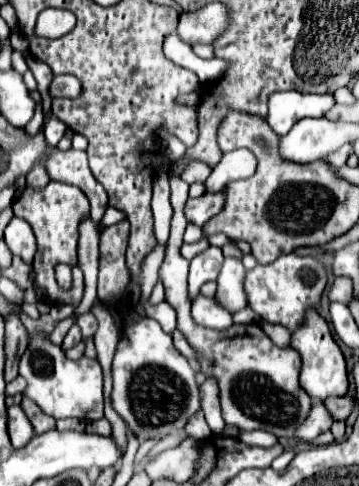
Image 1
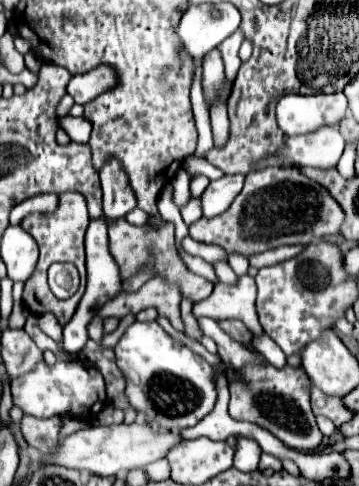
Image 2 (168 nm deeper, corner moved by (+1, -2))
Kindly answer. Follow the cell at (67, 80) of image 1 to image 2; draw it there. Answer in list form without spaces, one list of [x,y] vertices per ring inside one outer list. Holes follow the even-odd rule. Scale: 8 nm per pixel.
[[[96,68],[96,72],[76,74],[68,82],[68,94],[74,98],[76,104],[86,104],[106,92],[116,84],[116,76],[112,76],[112,68]]]

